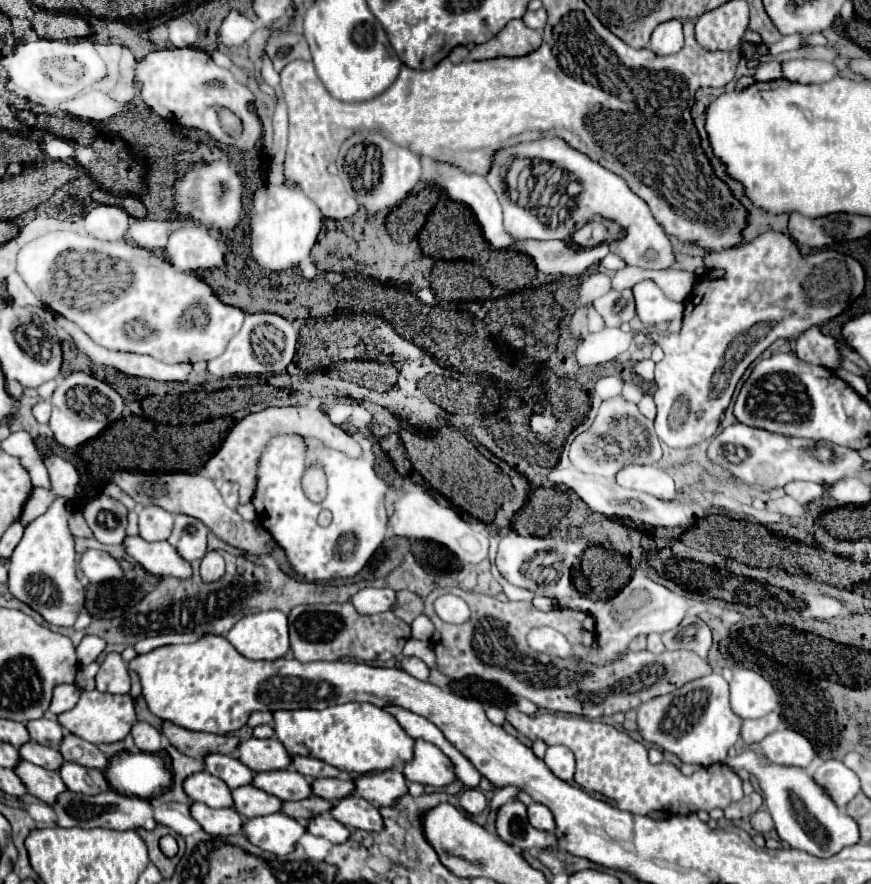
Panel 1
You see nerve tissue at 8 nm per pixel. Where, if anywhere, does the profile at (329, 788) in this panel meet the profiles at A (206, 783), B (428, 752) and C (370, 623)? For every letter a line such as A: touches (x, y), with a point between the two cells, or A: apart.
A: apart
B: apart
C: apart

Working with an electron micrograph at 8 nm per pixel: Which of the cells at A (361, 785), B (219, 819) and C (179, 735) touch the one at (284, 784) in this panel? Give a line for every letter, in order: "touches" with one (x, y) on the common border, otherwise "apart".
A: apart
B: apart
C: apart

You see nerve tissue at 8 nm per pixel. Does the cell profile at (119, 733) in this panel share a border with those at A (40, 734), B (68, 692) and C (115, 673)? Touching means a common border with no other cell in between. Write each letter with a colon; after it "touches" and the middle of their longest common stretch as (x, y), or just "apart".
A: touches (59, 724)
B: touches (72, 707)
C: touches (111, 692)

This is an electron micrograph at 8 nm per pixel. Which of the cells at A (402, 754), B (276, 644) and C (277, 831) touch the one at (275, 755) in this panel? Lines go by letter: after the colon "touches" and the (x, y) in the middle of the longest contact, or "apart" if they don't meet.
A: touches (283, 745)
B: apart
C: apart

